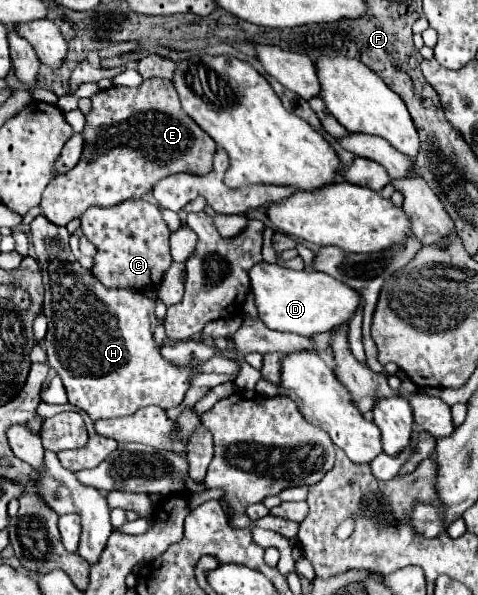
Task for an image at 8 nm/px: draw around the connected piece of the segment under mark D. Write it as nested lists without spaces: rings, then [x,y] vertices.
[[[264,260],[250,270],[250,288],[260,320],[270,330],[300,336],[330,332],[332,328],[348,322],[360,304],[360,296],[332,276],[326,276],[318,270],[292,270],[276,262],[268,264]]]

